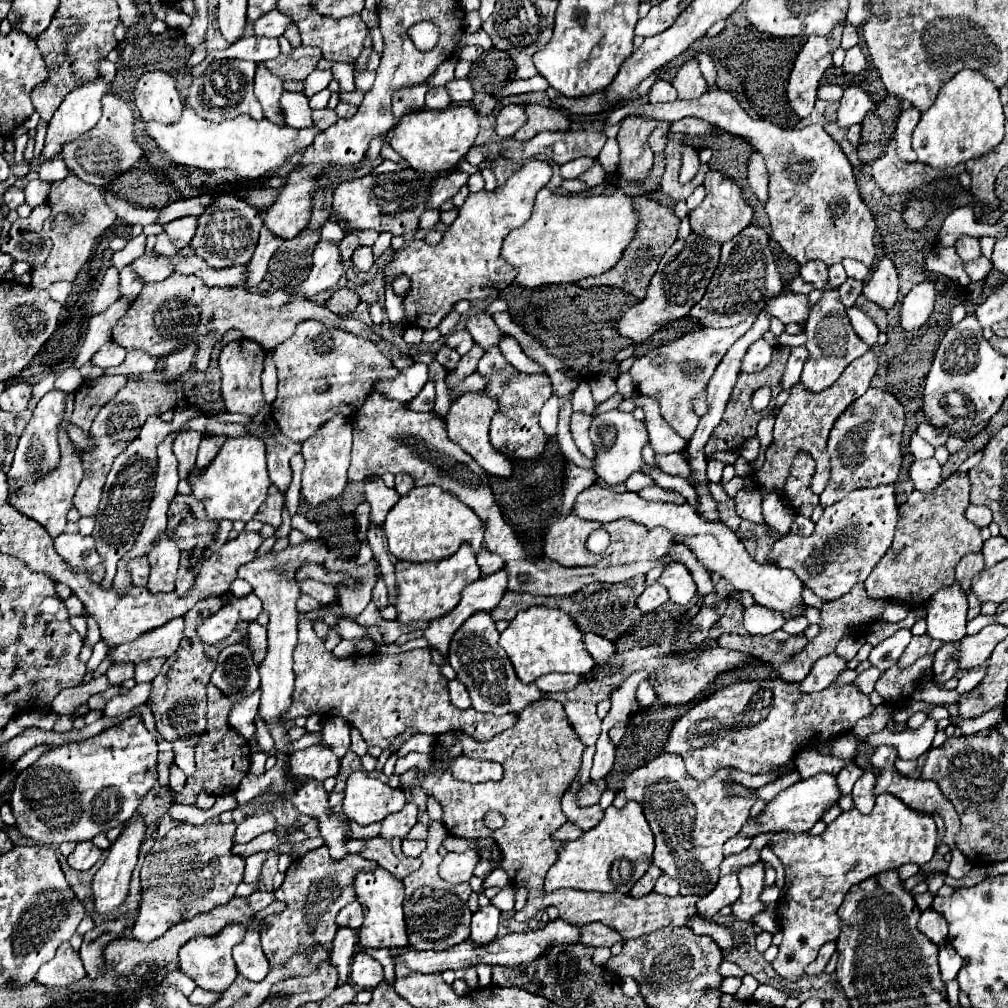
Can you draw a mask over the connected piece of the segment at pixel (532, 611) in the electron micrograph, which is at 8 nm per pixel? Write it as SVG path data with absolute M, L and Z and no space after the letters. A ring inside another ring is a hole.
M531 606L529 610L519 610L509 628L501 632L499 644L509 654L519 680L525 684L531 684L539 676L551 672L587 674L595 666L593 656L583 648L583 634L577 628L575 620L563 610L553 610L547 606Z

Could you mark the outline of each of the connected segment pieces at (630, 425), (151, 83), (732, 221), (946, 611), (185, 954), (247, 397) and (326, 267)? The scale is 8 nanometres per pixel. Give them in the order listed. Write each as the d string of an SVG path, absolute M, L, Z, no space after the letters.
M621 410L595 414L591 428L589 428L589 438L593 440L595 450L597 450L597 460L593 464L593 470L607 484L611 484L611 486L623 484L633 472L641 470L641 464L643 464L641 450L647 444L649 436L647 436L645 424L635 420L633 414L627 414L627 412L621 412Z
M147 72L135 86L135 106L145 122L157 120L161 124L175 124L185 102L167 72Z
M709 170L707 176L705 176L703 186L707 190L707 196L693 212L689 212L691 228L699 236L705 236L705 238L711 238L711 240L715 240L719 244L725 244L735 234L739 234L745 226L751 224L753 208L745 204L743 196L741 196L741 188L731 178L723 176L719 170Z
M959 584L941 588L927 604L927 634L941 642L967 636L967 596Z
M227 924L227 928L223 928L223 932L215 936L199 936L199 938L195 936L179 950L179 960L181 960L179 968L185 974L189 974L197 982L197 986L213 992L225 992L237 976L235 962L231 958L231 948L239 944L243 936L245 936L243 924Z
M235 340L223 348L219 356L219 370L221 370L221 382L223 382L221 392L229 412L253 416L265 406L265 398L261 392L263 362L265 362L265 350L253 340Z
M319 240L319 244L313 250L313 268L309 278L293 292L293 296L311 298L339 282L343 276L343 264L341 264L341 250L339 244L331 240Z

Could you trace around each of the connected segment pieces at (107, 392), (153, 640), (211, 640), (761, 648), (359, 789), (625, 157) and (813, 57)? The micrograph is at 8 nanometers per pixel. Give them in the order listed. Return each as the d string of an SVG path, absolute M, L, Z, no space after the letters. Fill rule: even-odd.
M101 376L85 382L75 392L75 410L71 414L71 422L77 424L83 432L89 432L89 426L95 420L99 408L103 408L103 404L107 404L107 400L111 400L125 384L125 376Z
M175 618L165 626L155 628L133 642L119 644L115 650L111 650L109 656L113 658L113 662L133 662L133 664L155 656L171 656L179 648L183 632L185 632L185 620Z
M255 594L235 598L211 618L205 618L197 628L199 638L207 644L217 644L237 630L239 622L255 622L261 614L261 600Z
M777 630L767 636L737 636L723 634L719 638L719 646L727 650L737 650L747 656L753 656L763 662L785 664L795 654L799 654L807 646L805 636L789 636L783 630Z
M353 772L347 778L343 814L349 820L361 826L369 826L373 822L381 822L393 812L399 812L403 806L403 790L391 788L379 778L371 778L365 772Z
M627 116L621 120L617 142L621 148L619 174L629 182L643 180L653 166L653 150L647 144L649 134L657 126L657 120L641 116Z
M843 26L827 36L809 36L807 44L799 52L789 80L787 80L787 100L799 118L811 114L815 104L815 94L823 72L831 66L831 54L841 44Z

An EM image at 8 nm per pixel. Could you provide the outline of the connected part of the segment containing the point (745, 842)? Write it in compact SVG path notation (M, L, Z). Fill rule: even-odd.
M737 834L737 836L729 838L729 840L725 842L725 846L723 846L723 852L725 852L725 856L729 856L729 854L735 854L735 852L741 852L741 850L749 848L751 840L753 840L753 838L749 838L749 836L743 836L743 834Z

